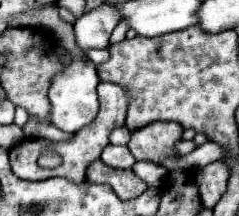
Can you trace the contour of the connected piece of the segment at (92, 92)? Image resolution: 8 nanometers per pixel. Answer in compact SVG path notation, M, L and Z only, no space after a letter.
M72 58L70 64L64 66L62 72L58 72L52 78L48 98L52 104L52 124L64 132L76 134L80 128L90 124L96 114L98 114L98 74L96 74L96 64L92 60L82 60L82 58Z

